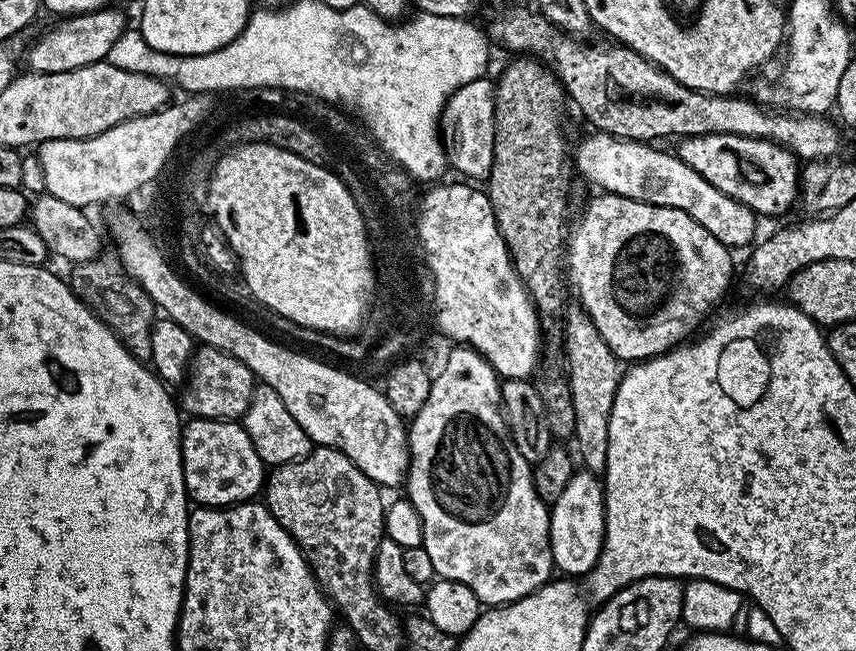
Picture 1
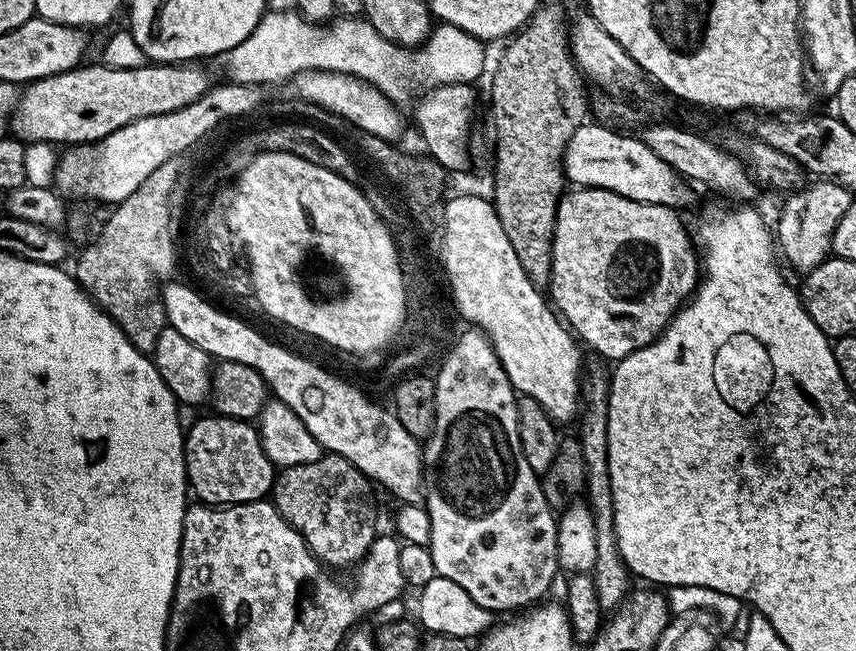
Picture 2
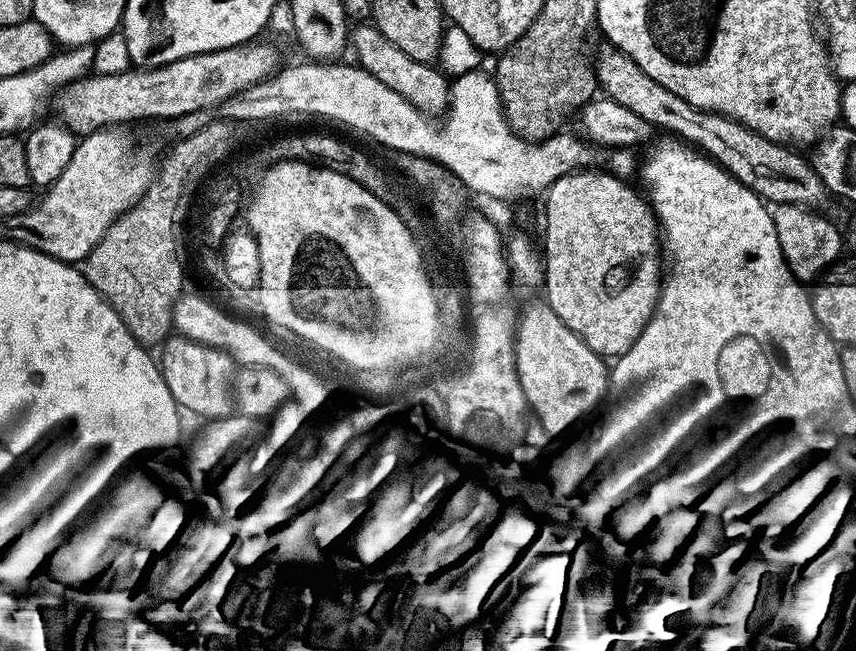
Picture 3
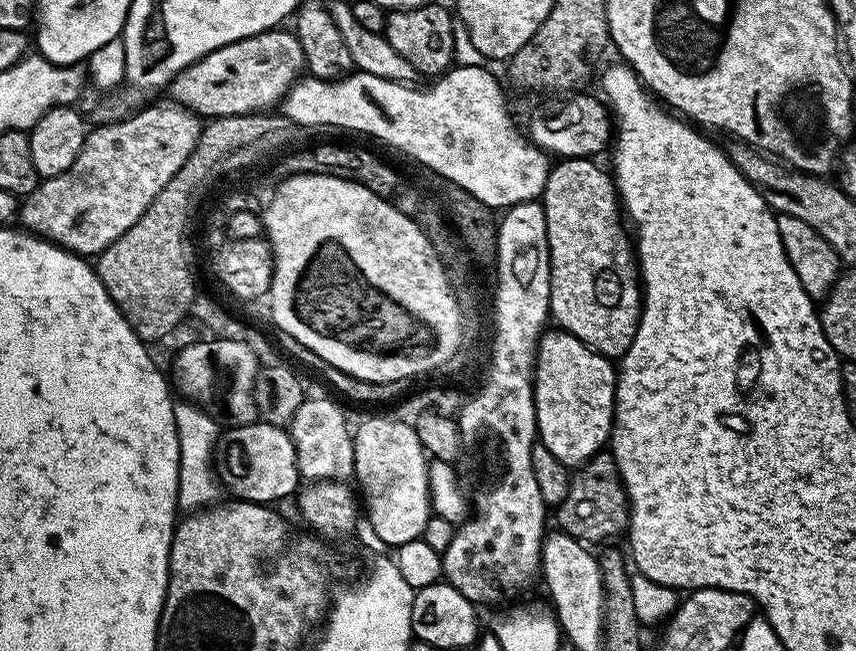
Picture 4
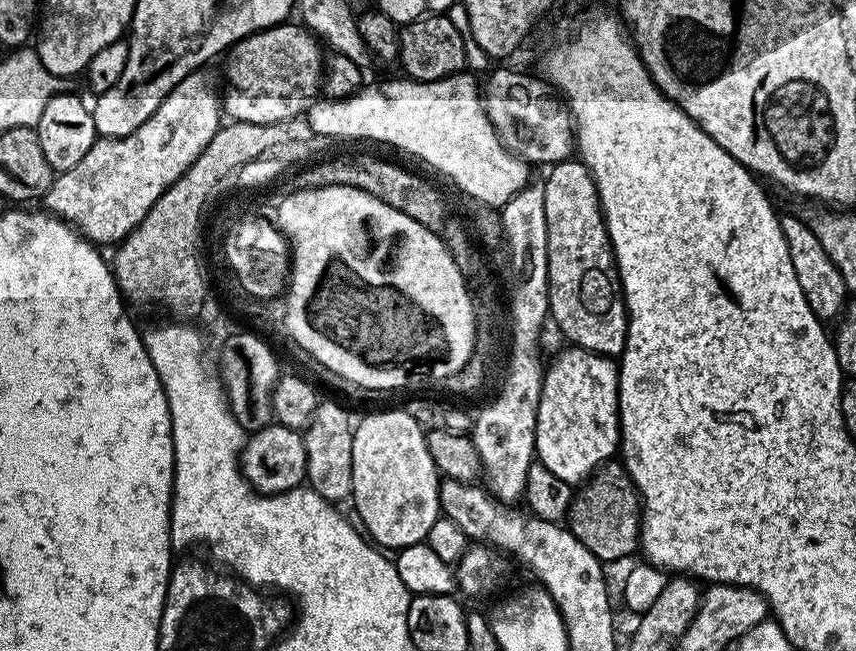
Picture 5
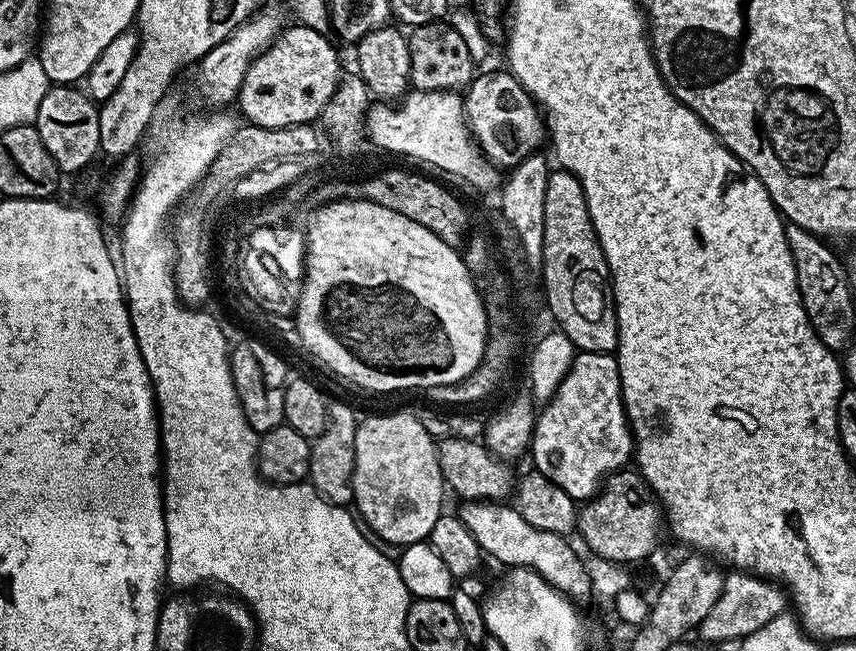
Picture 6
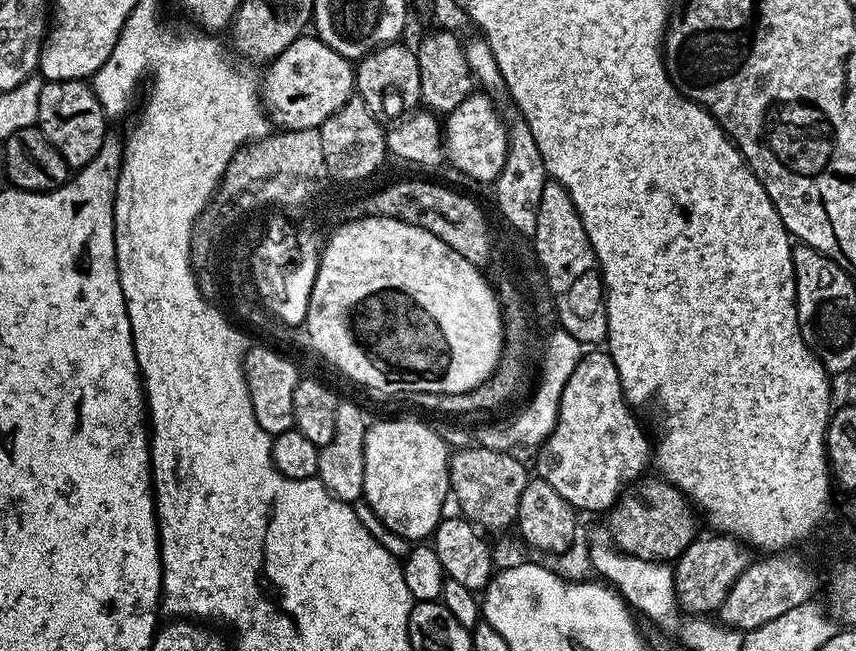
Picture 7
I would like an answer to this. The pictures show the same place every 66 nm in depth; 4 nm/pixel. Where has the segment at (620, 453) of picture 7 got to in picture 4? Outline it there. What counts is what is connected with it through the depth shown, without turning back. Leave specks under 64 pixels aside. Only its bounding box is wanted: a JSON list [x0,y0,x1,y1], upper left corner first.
[532,330,617,470]

